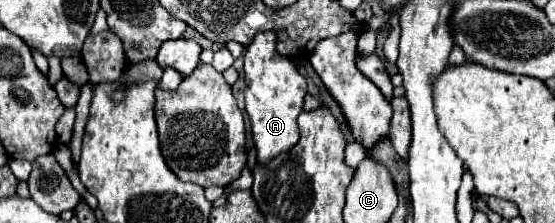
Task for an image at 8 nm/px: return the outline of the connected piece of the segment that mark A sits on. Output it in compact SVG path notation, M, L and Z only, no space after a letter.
M261 31L255 35L253 43L245 47L245 109L251 121L259 165L265 165L279 153L287 153L299 141L297 115L303 111L303 99L307 95L305 77L297 71L291 59L277 53L275 43L275 33Z

